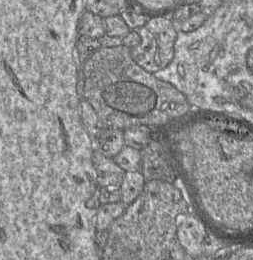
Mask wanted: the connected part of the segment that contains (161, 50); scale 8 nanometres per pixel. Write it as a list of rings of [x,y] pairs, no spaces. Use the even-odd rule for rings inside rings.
[[[150,18],[136,31],[141,37],[141,42],[131,49],[133,60],[150,73],[165,68],[174,57],[174,44],[177,38],[172,19]]]

